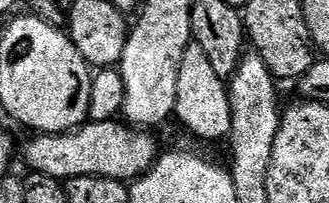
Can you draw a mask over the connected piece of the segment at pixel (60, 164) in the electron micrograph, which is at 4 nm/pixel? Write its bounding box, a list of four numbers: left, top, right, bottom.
[20,120,160,183]

